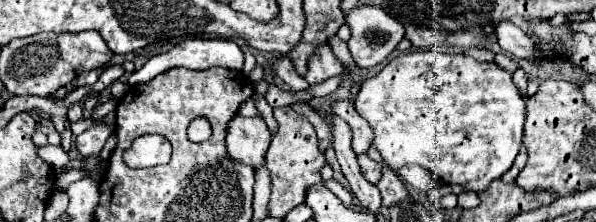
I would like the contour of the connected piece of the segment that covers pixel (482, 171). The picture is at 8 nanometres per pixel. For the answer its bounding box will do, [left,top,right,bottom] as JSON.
[353,51,525,191]

